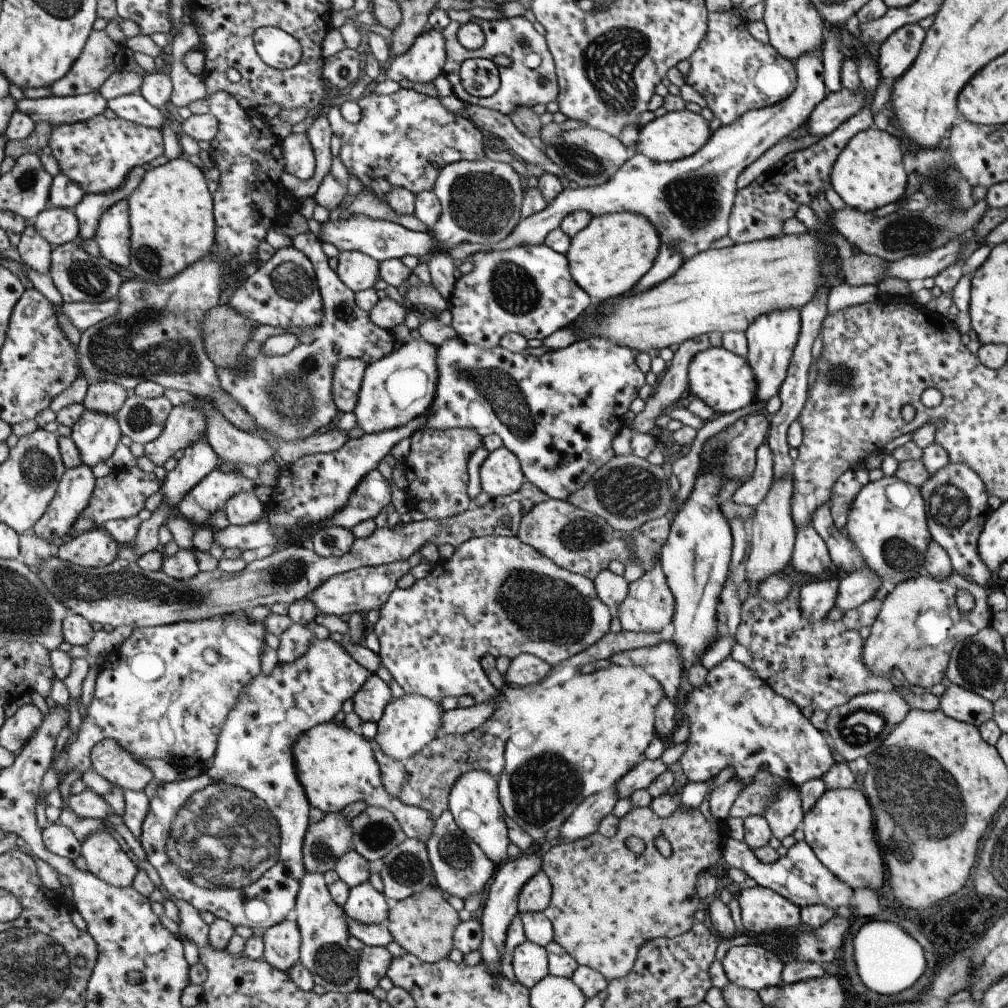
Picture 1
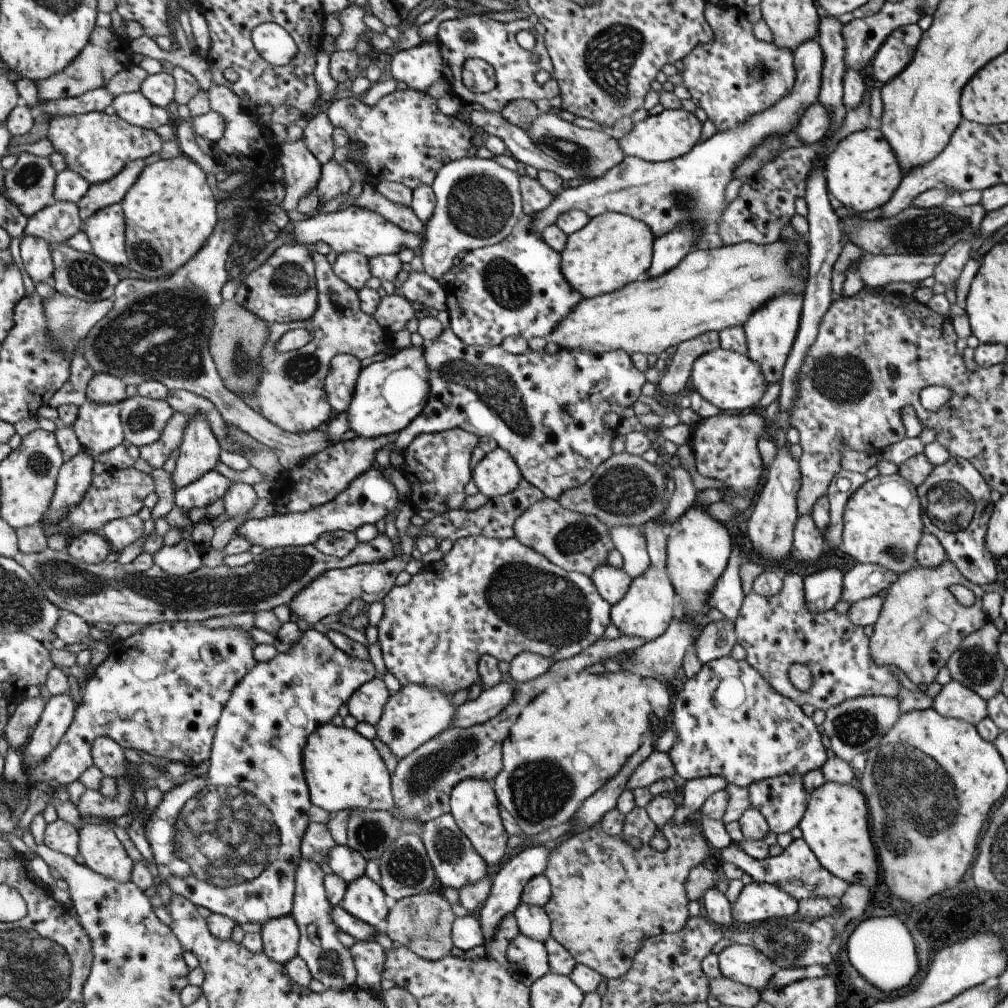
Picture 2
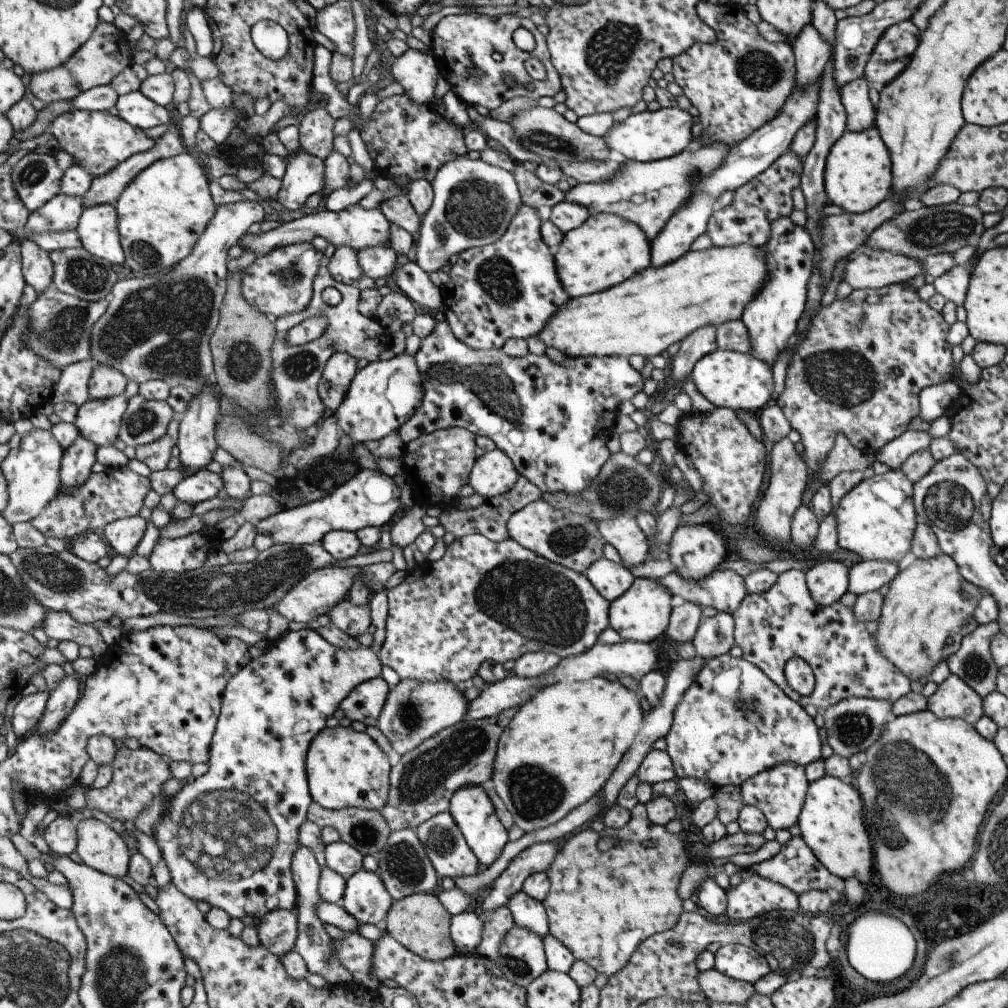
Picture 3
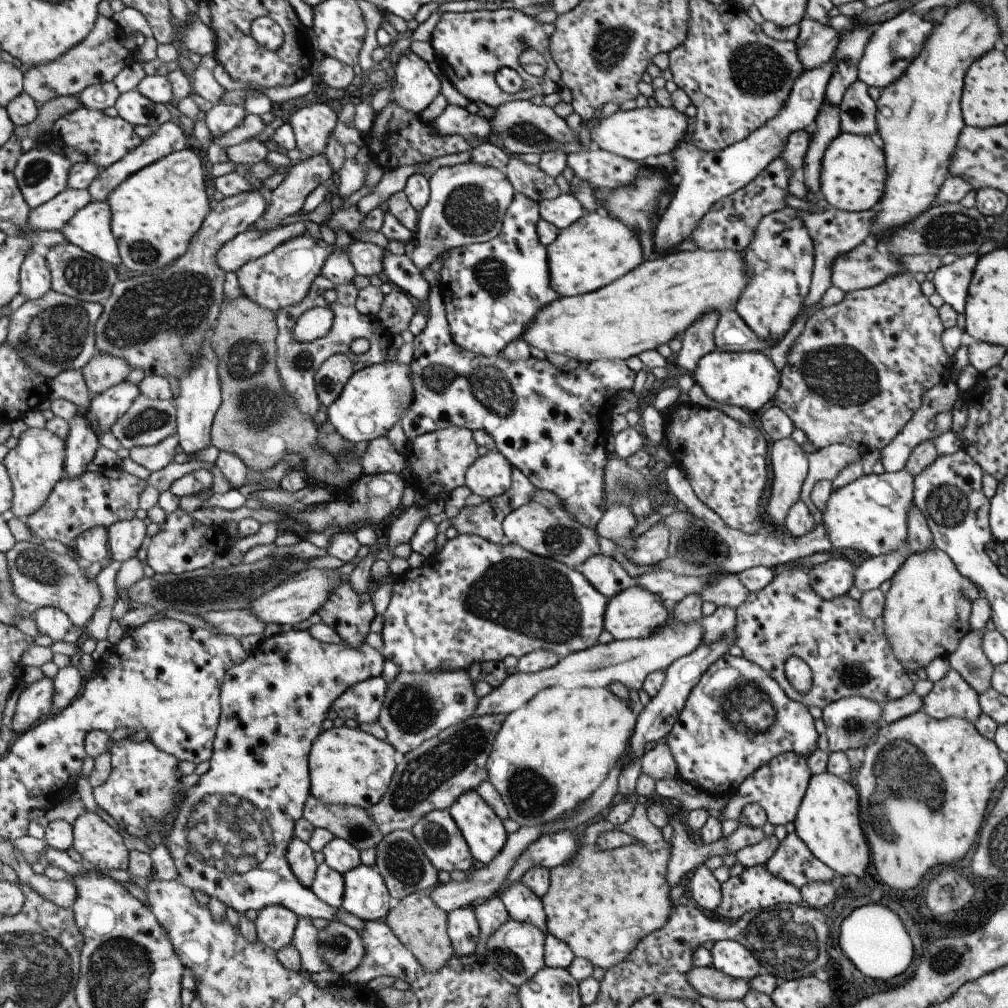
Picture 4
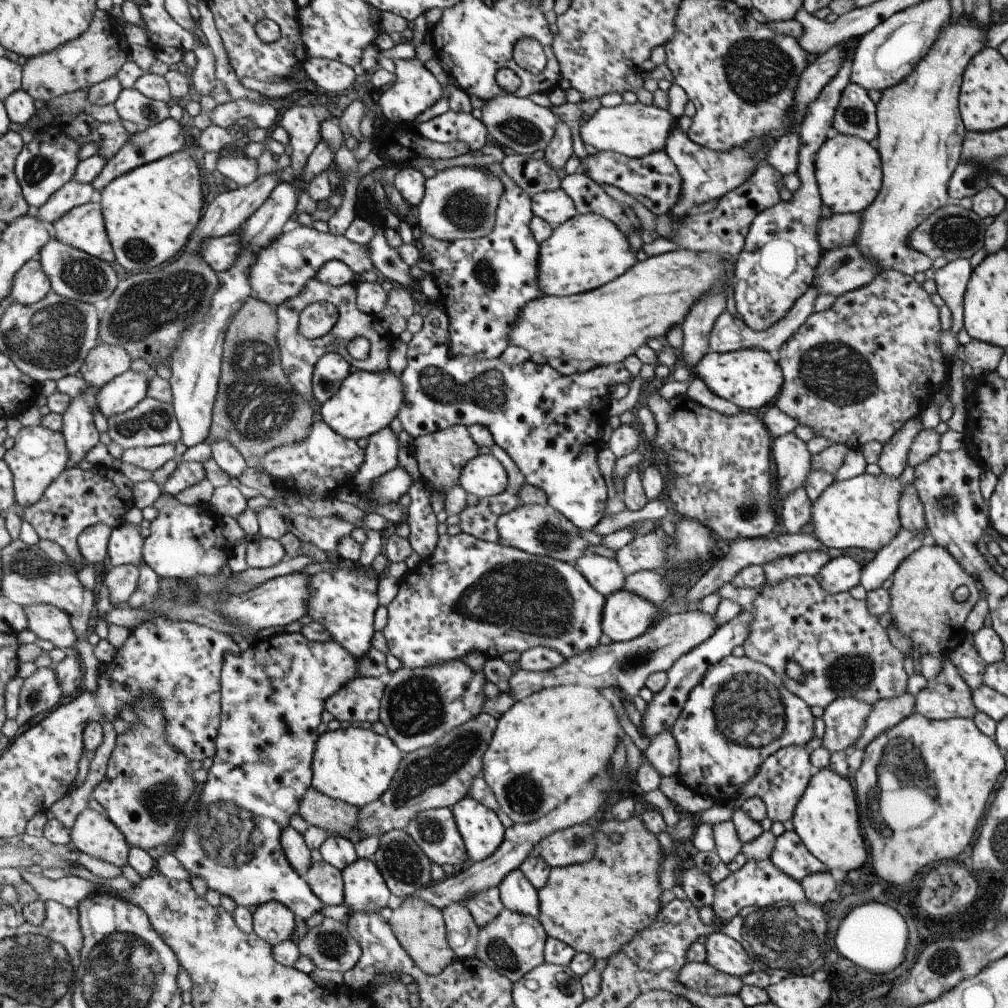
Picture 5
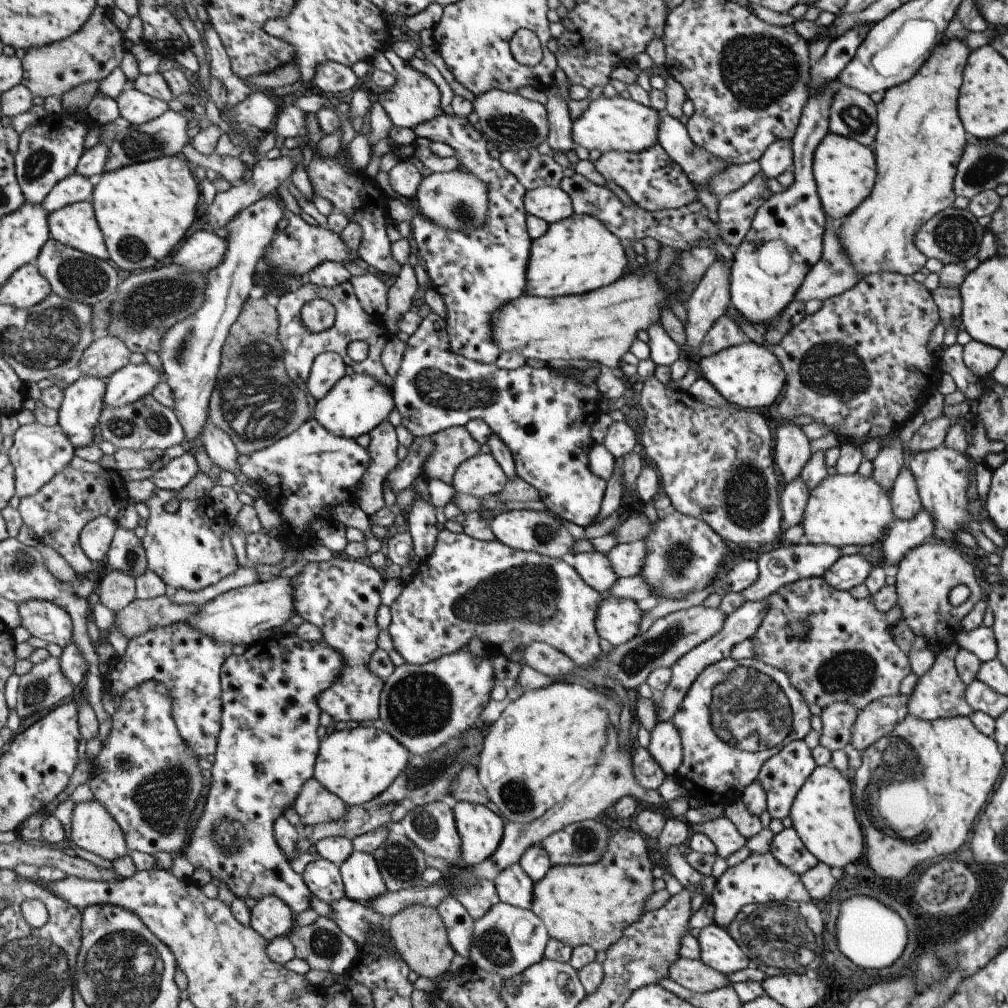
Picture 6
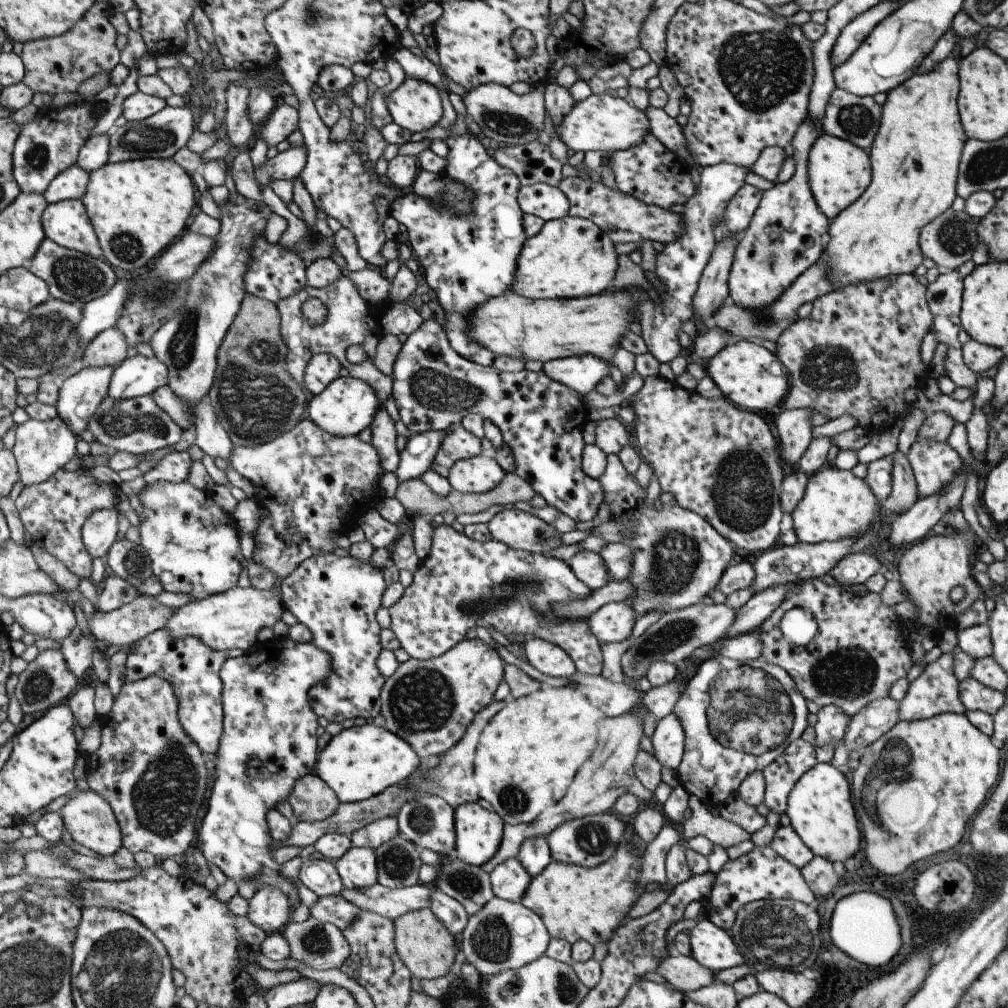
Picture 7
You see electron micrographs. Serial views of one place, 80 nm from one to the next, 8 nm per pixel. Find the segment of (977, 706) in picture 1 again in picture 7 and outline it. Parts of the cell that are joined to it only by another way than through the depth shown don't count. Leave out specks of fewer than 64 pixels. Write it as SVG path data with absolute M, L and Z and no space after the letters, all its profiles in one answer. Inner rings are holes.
M953 652L941 653L934 662L928 663L919 675L908 684L904 697L898 702L898 717L903 721L931 718L941 713L964 714L966 708L958 697L958 680L952 666Z

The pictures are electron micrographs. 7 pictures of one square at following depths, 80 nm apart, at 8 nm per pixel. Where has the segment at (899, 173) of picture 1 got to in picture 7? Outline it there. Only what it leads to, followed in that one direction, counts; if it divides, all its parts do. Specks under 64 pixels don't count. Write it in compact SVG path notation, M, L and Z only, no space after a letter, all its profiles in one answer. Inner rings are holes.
M827 133L819 135L812 142L806 164L808 183L816 206L827 219L833 220L844 208L855 202L865 192L871 176L870 160L865 152L867 150L852 145L848 140L841 140Z

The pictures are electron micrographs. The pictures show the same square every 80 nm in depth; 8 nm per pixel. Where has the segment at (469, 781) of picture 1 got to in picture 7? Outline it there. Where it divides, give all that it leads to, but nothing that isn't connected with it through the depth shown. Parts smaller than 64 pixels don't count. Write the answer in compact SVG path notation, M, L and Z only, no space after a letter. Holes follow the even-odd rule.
M465 803L456 809L456 852L455 857L470 865L483 867L495 859L505 836L506 821L498 812L486 810L478 803Z

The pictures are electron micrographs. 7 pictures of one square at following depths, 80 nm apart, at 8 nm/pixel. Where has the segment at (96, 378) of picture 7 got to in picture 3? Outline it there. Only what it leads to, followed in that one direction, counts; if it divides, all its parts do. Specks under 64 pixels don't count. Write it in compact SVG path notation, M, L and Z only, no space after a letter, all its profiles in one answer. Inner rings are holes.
M81 436L71 448L66 449L62 462L62 492L80 489L91 478L93 466L97 462L98 446Z

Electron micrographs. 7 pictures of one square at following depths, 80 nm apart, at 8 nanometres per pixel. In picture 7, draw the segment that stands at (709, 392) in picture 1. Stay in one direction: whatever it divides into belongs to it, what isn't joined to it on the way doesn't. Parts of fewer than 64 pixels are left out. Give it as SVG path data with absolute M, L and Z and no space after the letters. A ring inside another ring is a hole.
M737 340L725 345L703 364L705 374L719 388L723 397L739 408L759 412L780 406L787 390L787 371L779 359L762 345L751 340Z

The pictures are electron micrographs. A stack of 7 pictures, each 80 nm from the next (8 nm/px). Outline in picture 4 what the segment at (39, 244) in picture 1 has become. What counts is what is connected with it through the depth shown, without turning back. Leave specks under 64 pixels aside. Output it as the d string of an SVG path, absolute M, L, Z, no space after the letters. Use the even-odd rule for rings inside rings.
M29 251L28 257L22 264L22 292L28 300L45 296L53 284L53 276L47 259L37 252Z

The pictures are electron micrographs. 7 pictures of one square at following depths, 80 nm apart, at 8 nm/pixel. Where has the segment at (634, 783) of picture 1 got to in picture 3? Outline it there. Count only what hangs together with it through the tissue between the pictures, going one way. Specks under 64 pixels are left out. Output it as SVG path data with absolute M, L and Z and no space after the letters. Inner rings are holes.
M651 749L635 772L638 784L648 784L670 781L675 777L674 768L665 750Z

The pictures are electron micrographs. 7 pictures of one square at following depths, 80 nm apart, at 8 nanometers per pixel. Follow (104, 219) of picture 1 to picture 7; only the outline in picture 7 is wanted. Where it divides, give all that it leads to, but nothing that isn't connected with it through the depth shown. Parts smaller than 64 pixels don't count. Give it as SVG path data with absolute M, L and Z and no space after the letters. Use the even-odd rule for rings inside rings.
M82 199L50 204L43 213L43 224L49 238L68 249L105 258L98 233Z

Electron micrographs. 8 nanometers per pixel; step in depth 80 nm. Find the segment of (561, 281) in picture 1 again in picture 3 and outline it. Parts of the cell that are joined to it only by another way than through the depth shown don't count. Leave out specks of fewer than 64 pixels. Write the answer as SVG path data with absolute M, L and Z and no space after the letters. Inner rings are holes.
M523 204L501 240L490 245L467 249L450 263L450 281L443 287L443 312L459 340L474 349L502 349L509 339L537 336L549 323L550 318L571 299L558 279L554 254L541 240L539 227L537 211Z

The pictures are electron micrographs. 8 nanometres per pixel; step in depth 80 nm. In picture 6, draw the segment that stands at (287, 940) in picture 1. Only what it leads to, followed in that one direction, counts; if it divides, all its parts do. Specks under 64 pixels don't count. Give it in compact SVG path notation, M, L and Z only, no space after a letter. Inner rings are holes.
M269 895L252 909L251 926L271 942L291 934L296 927L295 914L282 898Z

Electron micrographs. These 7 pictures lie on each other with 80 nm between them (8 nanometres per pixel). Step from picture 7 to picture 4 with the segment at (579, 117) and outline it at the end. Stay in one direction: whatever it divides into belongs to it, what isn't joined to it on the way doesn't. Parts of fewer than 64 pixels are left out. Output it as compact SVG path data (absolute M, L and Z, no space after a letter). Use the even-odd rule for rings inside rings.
M645 106L626 112L618 110L602 119L590 132L592 147L615 153L623 158L641 162L649 156L669 154L681 140L687 140L686 115L673 107Z

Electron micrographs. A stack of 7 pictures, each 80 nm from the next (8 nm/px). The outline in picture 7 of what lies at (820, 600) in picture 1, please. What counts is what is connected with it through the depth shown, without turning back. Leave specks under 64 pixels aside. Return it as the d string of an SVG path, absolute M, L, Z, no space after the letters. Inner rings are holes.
M849 552L829 570L828 574L837 585L849 588L851 585L864 584L872 574L883 570L873 555Z

